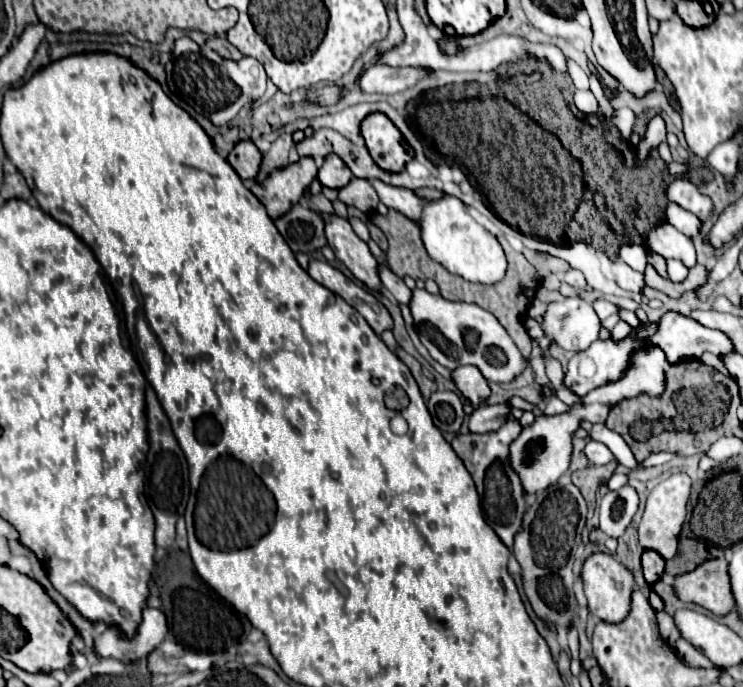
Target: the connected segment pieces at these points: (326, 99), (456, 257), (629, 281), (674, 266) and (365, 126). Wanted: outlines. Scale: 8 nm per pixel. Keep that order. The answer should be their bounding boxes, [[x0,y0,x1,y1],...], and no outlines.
[[307,84,345,106],[371,180,507,284],[617,264,645,294],[667,260,689,282],[361,112,413,172]]

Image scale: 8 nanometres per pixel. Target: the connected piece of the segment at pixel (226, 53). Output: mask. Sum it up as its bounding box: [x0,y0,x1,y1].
[207,36,243,60]

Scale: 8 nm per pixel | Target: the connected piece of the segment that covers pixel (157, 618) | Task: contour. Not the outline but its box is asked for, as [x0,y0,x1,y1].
[95,608,167,660]

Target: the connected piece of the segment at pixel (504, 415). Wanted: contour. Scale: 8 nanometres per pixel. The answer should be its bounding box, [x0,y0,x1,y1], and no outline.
[469,404,511,434]

